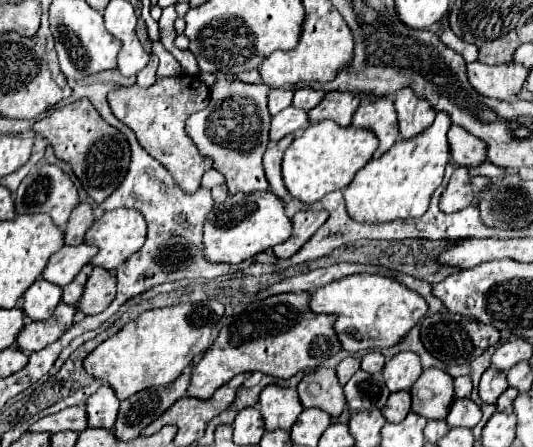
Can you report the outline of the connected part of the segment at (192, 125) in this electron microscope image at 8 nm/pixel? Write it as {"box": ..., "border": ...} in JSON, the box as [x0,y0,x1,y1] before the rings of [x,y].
{"box":[186,81,270,193],"border":[[[216,81],[210,103],[204,111],[194,113],[186,121],[186,133],[198,147],[202,157],[212,161],[212,167],[226,177],[226,185],[232,193],[254,193],[266,191],[268,181],[262,167],[262,155],[268,147],[268,131],[270,131],[270,113],[266,105],[268,87],[262,85],[246,85],[240,81]]]}

